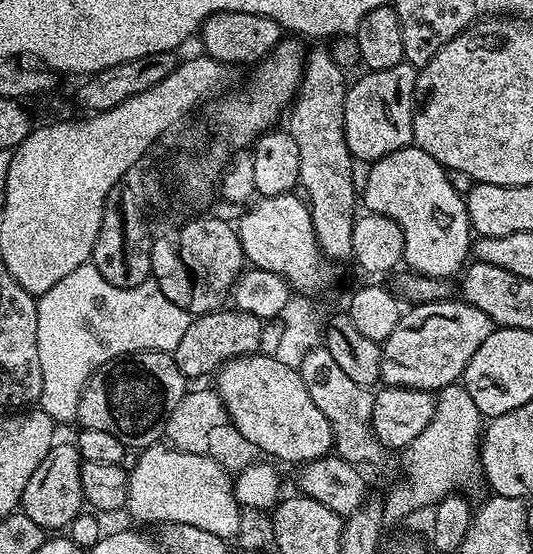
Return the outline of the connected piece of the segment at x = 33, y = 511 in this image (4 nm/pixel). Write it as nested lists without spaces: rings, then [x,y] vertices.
[[[56,442],[55,446],[45,453],[45,461],[37,465],[33,477],[29,477],[29,485],[25,485],[22,514],[29,517],[29,521],[37,521],[37,525],[44,532],[55,533],[58,527],[67,529],[73,519],[84,510],[85,500],[81,489],[81,469],[83,460],[79,458],[79,448],[74,442]]]

